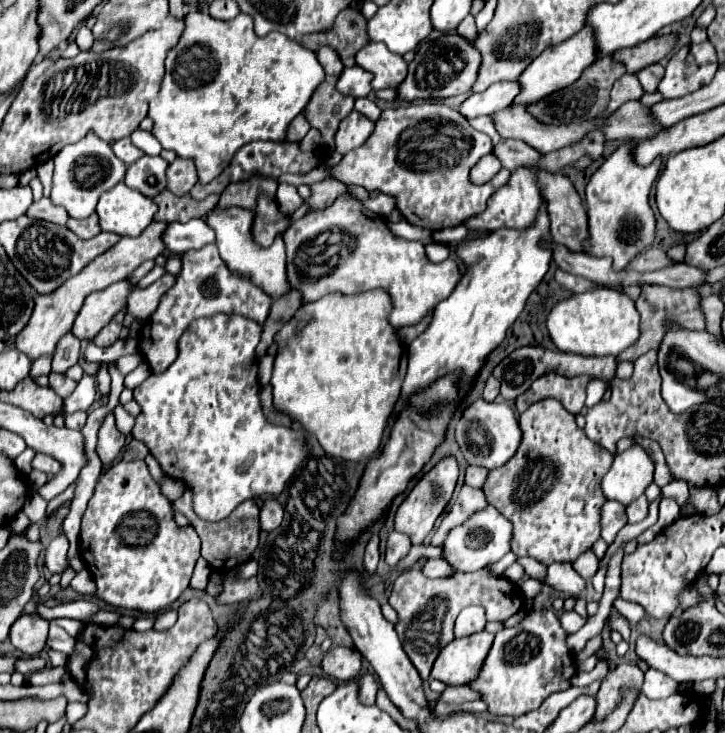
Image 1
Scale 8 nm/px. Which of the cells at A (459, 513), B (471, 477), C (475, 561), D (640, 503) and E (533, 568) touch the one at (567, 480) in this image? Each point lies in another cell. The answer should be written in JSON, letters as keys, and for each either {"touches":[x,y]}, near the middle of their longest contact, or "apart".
{"A":{"touches":[484,496]},"B":{"touches":[485,479]},"C":{"touches":[507,519]},"D":"apart","E":{"touches":[535,559]}}

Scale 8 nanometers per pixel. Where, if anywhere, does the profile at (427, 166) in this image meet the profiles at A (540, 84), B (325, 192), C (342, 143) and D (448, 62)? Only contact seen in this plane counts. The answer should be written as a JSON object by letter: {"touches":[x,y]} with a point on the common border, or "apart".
{"A":"apart","B":{"touches":[339,181]},"C":{"touches":[364,143]},"D":{"touches":[414,101]}}

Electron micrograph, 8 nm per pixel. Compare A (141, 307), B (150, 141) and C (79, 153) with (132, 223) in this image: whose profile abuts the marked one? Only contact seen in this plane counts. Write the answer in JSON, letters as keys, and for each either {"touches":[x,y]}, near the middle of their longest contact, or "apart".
{"A":"apart","B":"apart","C":{"touches":[105,192]}}

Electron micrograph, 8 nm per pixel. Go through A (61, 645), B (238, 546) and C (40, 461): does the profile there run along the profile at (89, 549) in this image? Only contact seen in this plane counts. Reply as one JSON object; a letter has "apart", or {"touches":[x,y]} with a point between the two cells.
{"A":"apart","B":{"touches":[198,536]},"C":"apart"}

